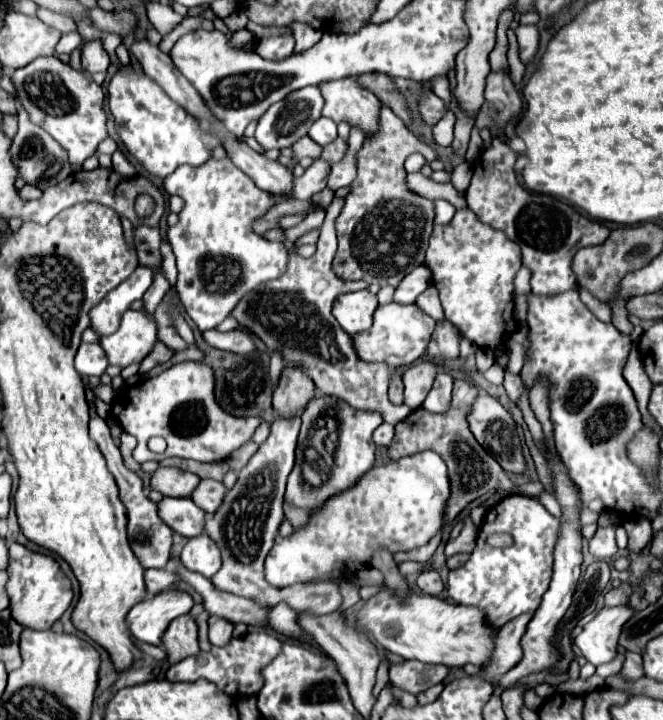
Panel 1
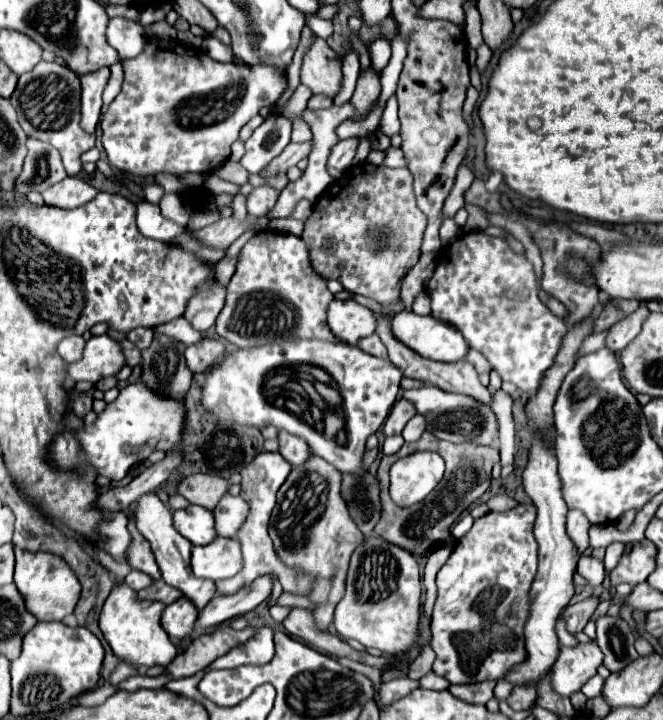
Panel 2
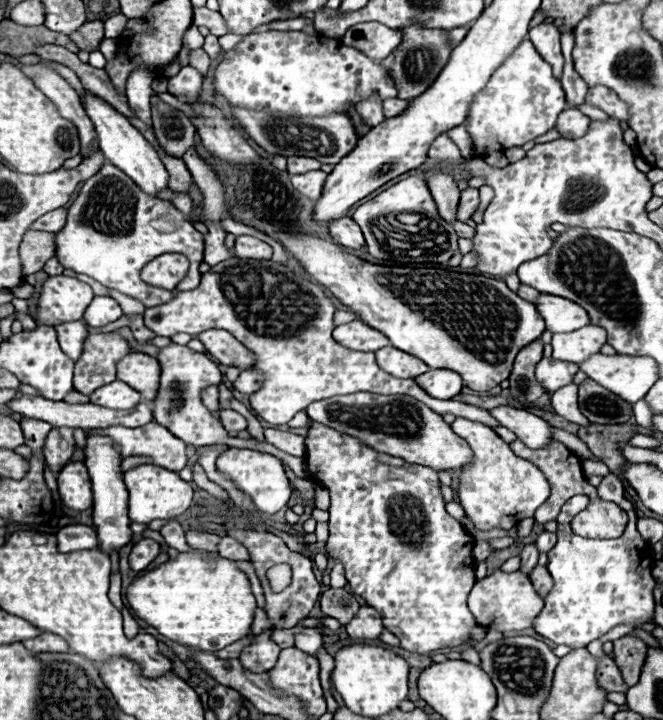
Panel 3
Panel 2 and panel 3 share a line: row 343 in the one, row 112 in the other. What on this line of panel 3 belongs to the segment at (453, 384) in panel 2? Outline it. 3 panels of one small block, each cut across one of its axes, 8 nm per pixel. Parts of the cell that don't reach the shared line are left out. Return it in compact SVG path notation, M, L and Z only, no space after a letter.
M386 98L382 104L384 104L384 116L386 116L386 118L398 116L398 114L408 106L408 102L404 102L404 100L400 100L400 98Z

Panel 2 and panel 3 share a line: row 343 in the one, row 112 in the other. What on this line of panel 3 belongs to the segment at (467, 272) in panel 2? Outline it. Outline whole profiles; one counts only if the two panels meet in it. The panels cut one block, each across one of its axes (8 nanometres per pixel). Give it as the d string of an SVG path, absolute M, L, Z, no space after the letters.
M524 38L522 44L494 70L484 90L480 90L468 110L466 130L472 136L476 158L490 152L522 146L556 126L558 114L566 108L560 80L554 78L552 66L536 52L534 44Z

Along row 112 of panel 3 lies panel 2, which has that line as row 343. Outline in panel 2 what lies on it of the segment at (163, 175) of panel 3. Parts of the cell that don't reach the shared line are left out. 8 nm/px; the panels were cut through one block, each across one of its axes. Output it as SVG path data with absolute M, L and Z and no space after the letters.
M102 334L102 336L92 336L86 342L82 360L74 364L66 364L66 372L76 382L88 380L96 384L106 376L116 376L124 364L126 360L124 360L120 342L116 342L108 334Z

